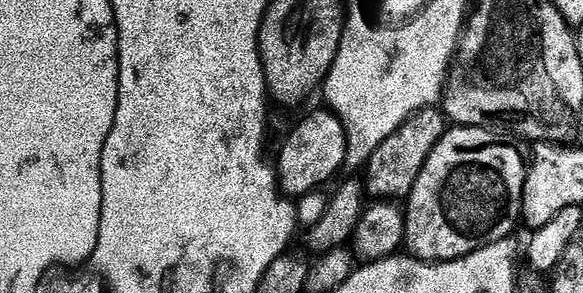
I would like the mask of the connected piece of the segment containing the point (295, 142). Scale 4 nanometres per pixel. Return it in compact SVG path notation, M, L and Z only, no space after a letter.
M327 109L316 110L308 114L288 134L284 147L280 150L278 162L278 186L285 195L301 196L312 191L319 191L327 178L332 178L344 162L349 161L348 137L339 117Z

